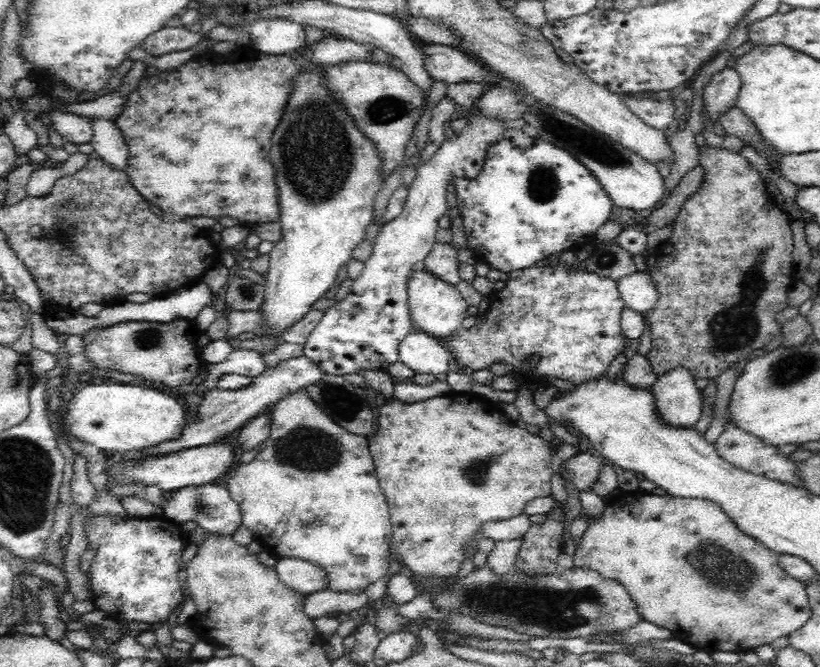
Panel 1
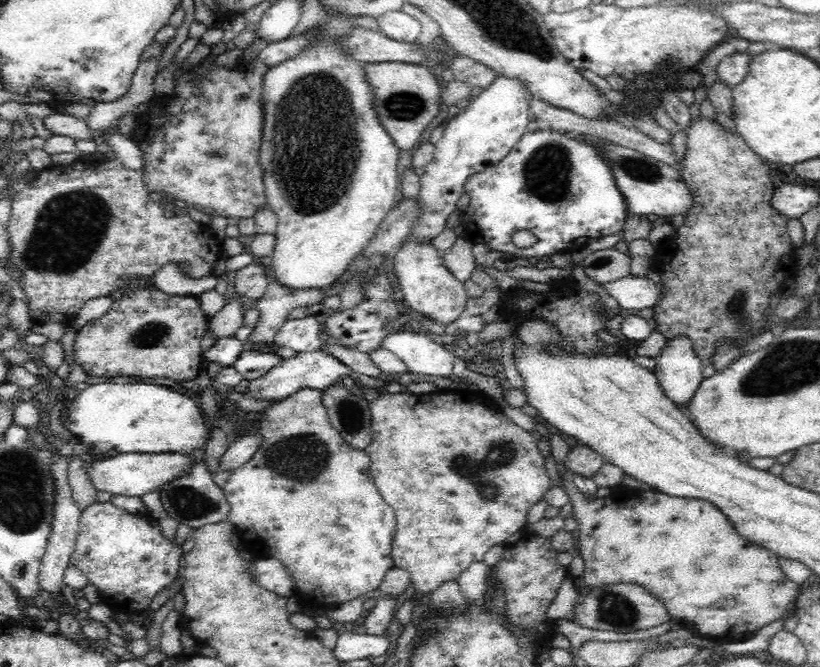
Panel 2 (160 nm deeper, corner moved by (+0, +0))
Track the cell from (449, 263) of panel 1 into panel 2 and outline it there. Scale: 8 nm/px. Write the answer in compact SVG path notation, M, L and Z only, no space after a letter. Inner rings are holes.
M464 236L458 238L451 250L443 253L444 265L458 278L459 282L466 282L472 278L472 274L477 270L477 260L473 254L473 246Z

